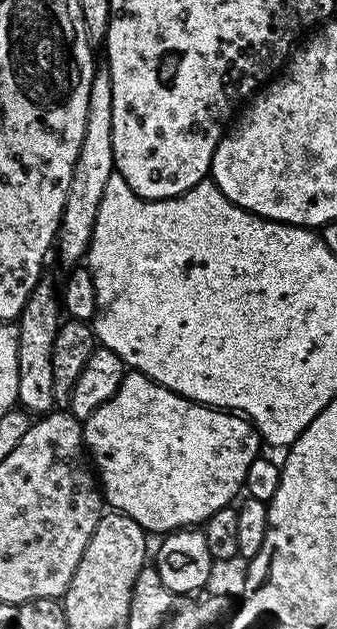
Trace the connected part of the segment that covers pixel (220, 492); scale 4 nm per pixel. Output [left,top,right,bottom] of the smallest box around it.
[83,369,263,533]

